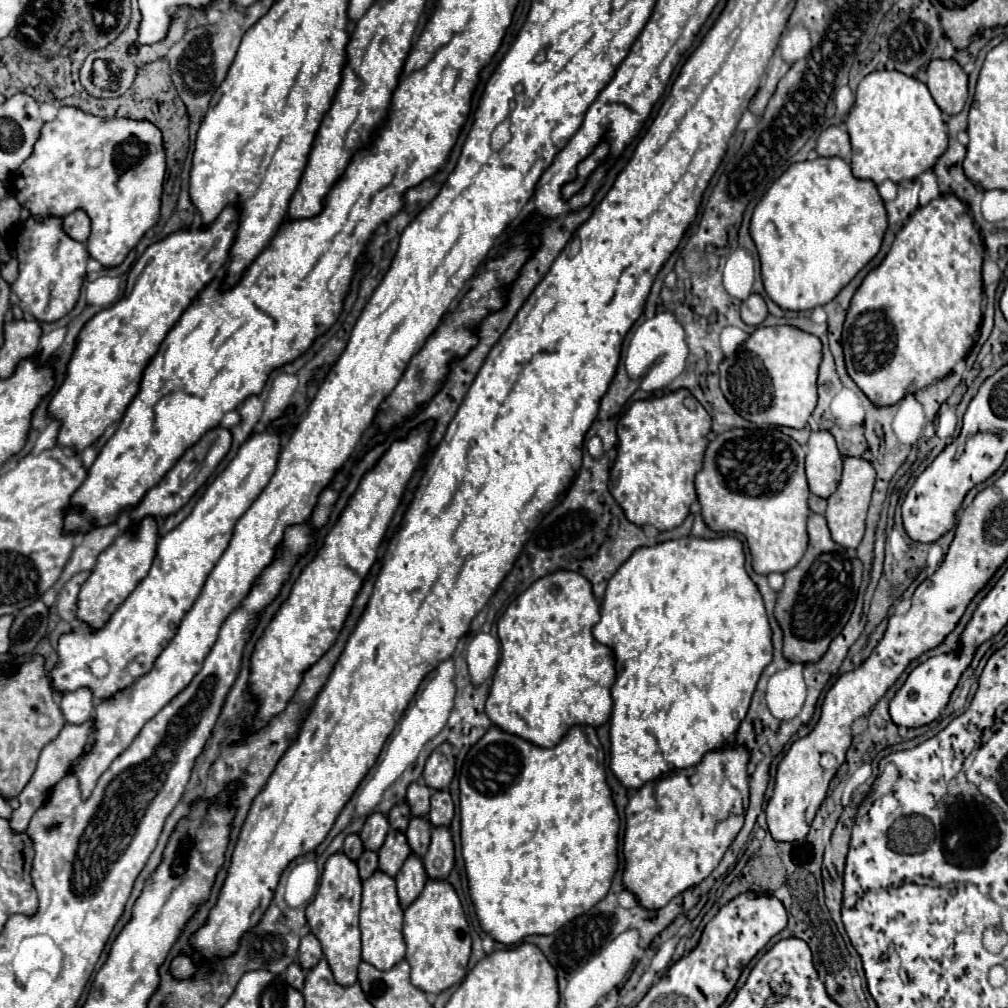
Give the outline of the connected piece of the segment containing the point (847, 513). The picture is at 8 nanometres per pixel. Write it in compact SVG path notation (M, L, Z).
M844 458L842 480L838 484L838 490L828 498L828 508L826 508L826 520L828 520L832 540L842 544L844 548L856 548L864 536L864 520L874 490L874 480L876 480L876 472L868 460Z

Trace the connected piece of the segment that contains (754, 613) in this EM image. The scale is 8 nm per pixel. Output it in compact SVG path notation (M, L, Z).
M684 536L678 540L666 540L654 546L642 546L632 552L632 556L616 570L616 574L610 578L606 596L600 610L600 622L592 628L592 634L598 642L612 648L616 656L616 682L612 684L612 700L614 710L610 718L610 768L616 774L616 778L626 788L640 788L648 780L656 780L658 776L664 776L672 770L690 768L696 766L702 756L710 750L716 750L724 746L726 742L734 742L734 734L738 730L738 724L744 720L752 694L756 690L756 682L762 674L762 670L772 662L772 630L768 624L768 616L764 610L764 602L760 596L758 586L752 582L752 578L746 572L746 558L744 558L744 546L736 536L720 536L720 538L696 538L696 536Z

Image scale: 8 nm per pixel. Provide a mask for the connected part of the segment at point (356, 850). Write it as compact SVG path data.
M348 834L346 840L344 840L344 854L352 860L358 860L358 856L364 852L364 846L362 846L362 840L358 834Z

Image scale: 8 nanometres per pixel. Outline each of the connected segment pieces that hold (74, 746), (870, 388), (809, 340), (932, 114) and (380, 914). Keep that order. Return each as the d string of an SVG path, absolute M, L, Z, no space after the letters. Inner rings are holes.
M90 720L84 722L84 724L66 724L62 728L62 732L50 742L44 746L44 750L40 752L40 758L38 758L38 766L30 778L30 782L26 784L26 788L20 792L20 808L12 812L12 820L10 820L10 826L16 830L16 832L24 832L28 828L28 822L32 818L32 814L44 804L46 796L52 792L52 788L68 774L68 768L72 764L72 760L84 750L86 742L88 742L88 736L90 736Z
M952 192L920 206L896 234L888 256L854 294L842 332L846 370L874 404L896 404L906 394L950 374L954 364L968 354L982 320L982 260L982 236L966 204Z
M760 326L720 364L722 392L730 406L754 424L804 428L816 408L816 378L822 362L822 342L796 326Z
M876 70L862 78L846 128L852 142L852 174L874 184L918 178L948 146L948 128L926 84L898 70Z
M378 870L362 886L362 912L360 912L360 932L362 932L362 960L376 966L378 970L390 970L398 960L404 958L406 942L402 936L402 906L396 892L396 882L386 872Z

